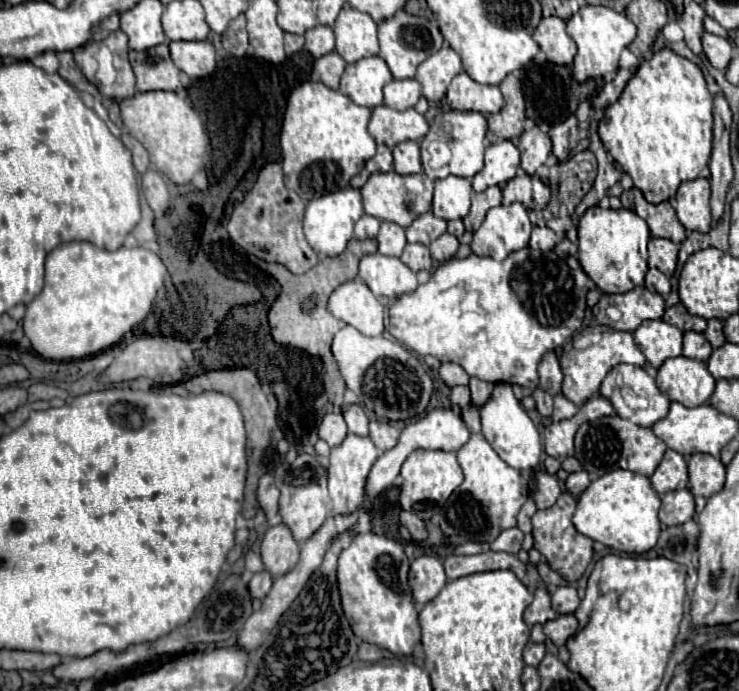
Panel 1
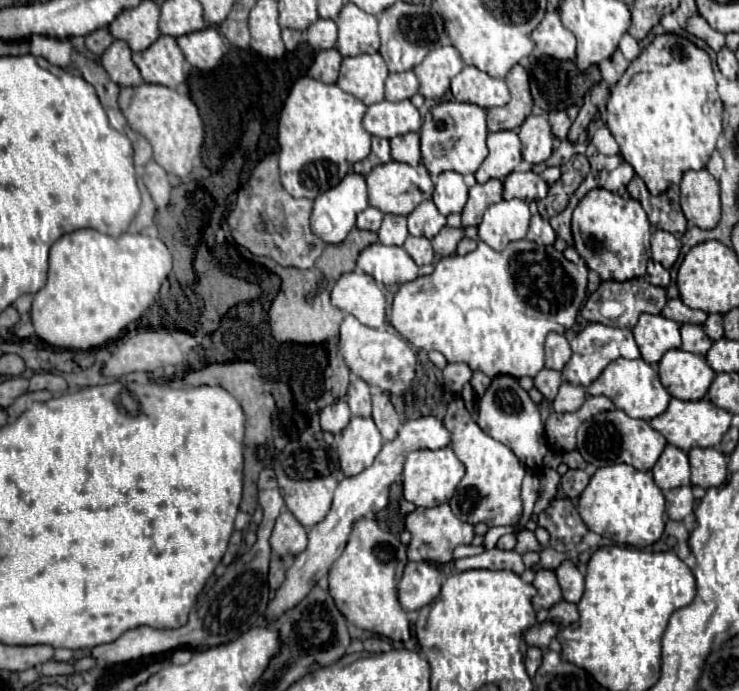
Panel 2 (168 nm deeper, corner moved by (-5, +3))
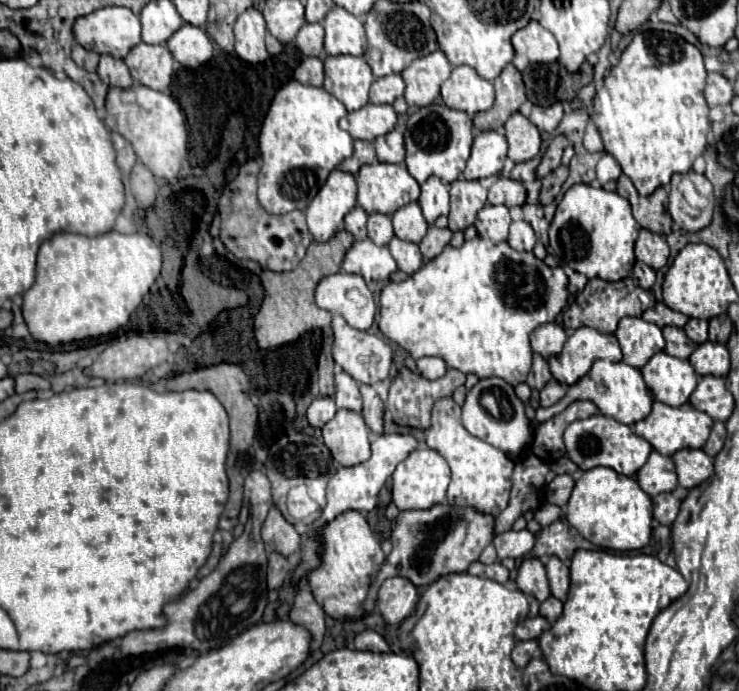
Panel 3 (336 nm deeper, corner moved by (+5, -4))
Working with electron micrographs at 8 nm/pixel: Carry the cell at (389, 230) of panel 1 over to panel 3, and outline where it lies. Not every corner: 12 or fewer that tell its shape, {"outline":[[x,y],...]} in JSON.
{"outline":[[369,215],[367,231],[375,245],[395,237],[391,217]]}

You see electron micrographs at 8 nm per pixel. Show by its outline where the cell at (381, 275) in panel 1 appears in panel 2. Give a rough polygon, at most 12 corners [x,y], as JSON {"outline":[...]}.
{"outline":[[381,242],[361,250],[357,268],[381,286],[419,276],[401,246]]}

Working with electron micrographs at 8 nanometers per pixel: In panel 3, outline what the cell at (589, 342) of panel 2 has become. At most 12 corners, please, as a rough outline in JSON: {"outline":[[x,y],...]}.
{"outline":[[575,329],[553,377],[569,387],[591,371],[593,361],[621,361],[615,335]]}

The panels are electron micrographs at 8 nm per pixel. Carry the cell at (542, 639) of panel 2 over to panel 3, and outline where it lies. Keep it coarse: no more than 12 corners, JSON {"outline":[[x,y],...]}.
{"outline":[[543,617],[525,619],[515,629],[517,641],[539,639],[549,629]]}

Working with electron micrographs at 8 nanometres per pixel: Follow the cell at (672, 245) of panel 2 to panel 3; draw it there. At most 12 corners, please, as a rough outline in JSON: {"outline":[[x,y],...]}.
{"outline":[[641,229],[635,257],[657,271],[667,265],[663,235]]}

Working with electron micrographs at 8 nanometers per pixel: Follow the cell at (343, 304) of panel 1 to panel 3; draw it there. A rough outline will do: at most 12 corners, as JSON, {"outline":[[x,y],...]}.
{"outline":[[361,275],[323,277],[315,303],[367,331],[373,293]]}

